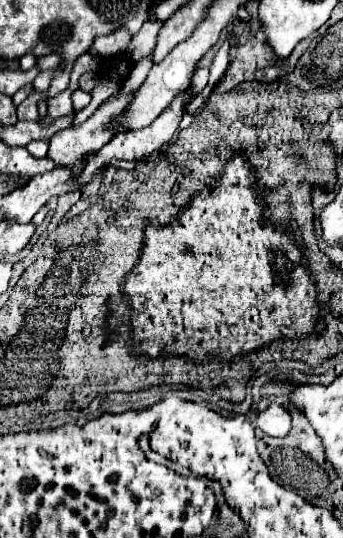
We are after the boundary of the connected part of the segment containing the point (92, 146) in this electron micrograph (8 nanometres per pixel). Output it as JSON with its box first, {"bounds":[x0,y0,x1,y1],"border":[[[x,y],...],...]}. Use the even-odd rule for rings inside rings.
{"bounds":[48,92,132,176],"border":[[[132,92],[130,94],[126,94],[126,96],[122,96],[122,98],[118,98],[116,102],[112,102],[112,104],[104,104],[104,106],[100,106],[84,124],[80,124],[80,126],[76,126],[76,128],[66,128],[66,130],[60,130],[60,132],[56,132],[52,138],[50,138],[50,150],[48,150],[48,158],[50,160],[54,160],[54,164],[60,168],[68,168],[70,172],[72,172],[72,176],[78,176],[78,172],[82,172],[82,168],[84,168],[84,164],[86,164],[86,156],[88,154],[94,154],[94,152],[98,152],[108,140],[110,140],[110,130],[118,130],[116,126],[112,126],[110,124],[110,120],[114,118],[114,116],[118,116],[126,106],[128,106],[128,100],[130,100],[130,96],[132,96]]]}

